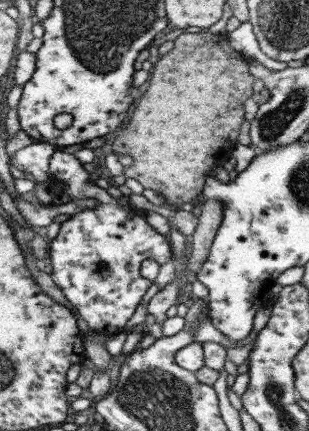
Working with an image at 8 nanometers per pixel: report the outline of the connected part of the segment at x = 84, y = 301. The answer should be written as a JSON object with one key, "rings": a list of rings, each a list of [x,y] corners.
{"rings":[[[55,149],[53,151],[53,154],[51,155],[51,158],[48,162],[48,175],[50,178],[50,186],[53,187],[55,190],[59,189],[59,192],[55,193],[64,193],[69,197],[70,201],[75,201],[75,199],[83,199],[83,197],[87,197],[87,199],[95,199],[97,201],[97,205],[90,210],[85,208],[84,210],[77,211],[77,213],[73,213],[69,216],[68,219],[61,222],[59,224],[59,230],[56,234],[56,236],[49,241],[47,252],[49,254],[49,261],[51,265],[51,272],[50,277],[53,280],[53,283],[61,290],[61,293],[63,293],[63,297],[69,302],[69,304],[77,310],[77,313],[81,316],[81,319],[85,321],[85,325],[89,329],[91,329],[93,332],[96,332],[97,334],[101,334],[104,336],[108,336],[111,334],[115,334],[123,329],[123,325],[125,325],[125,321],[133,315],[133,311],[135,311],[135,308],[140,303],[141,298],[143,297],[143,294],[145,293],[145,290],[152,284],[151,281],[141,277],[140,274],[138,274],[138,269],[141,267],[141,261],[145,259],[150,259],[151,261],[156,261],[158,265],[163,265],[164,263],[167,263],[169,260],[173,259],[172,250],[170,248],[169,243],[167,242],[167,238],[153,230],[145,220],[146,212],[144,210],[137,209],[136,207],[133,209],[125,209],[119,206],[119,203],[113,198],[112,196],[109,196],[109,193],[105,189],[102,189],[101,187],[98,187],[94,181],[92,181],[89,178],[89,174],[87,171],[85,171],[82,167],[82,164],[75,159],[74,155],[70,155],[69,153],[64,153],[61,149]]]}

